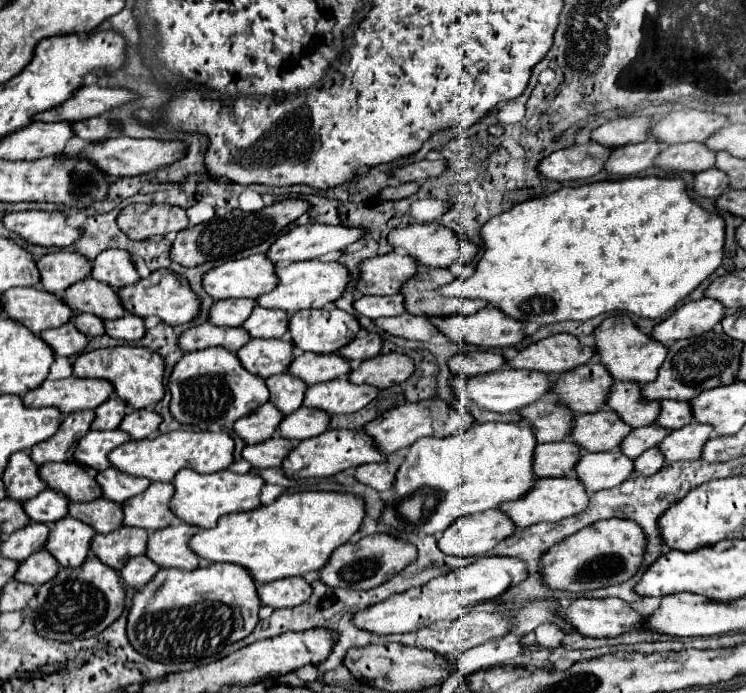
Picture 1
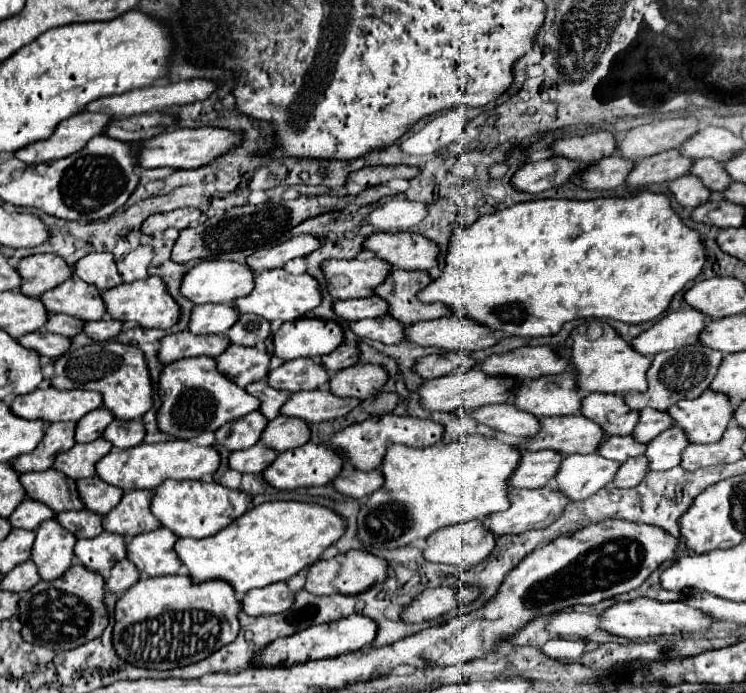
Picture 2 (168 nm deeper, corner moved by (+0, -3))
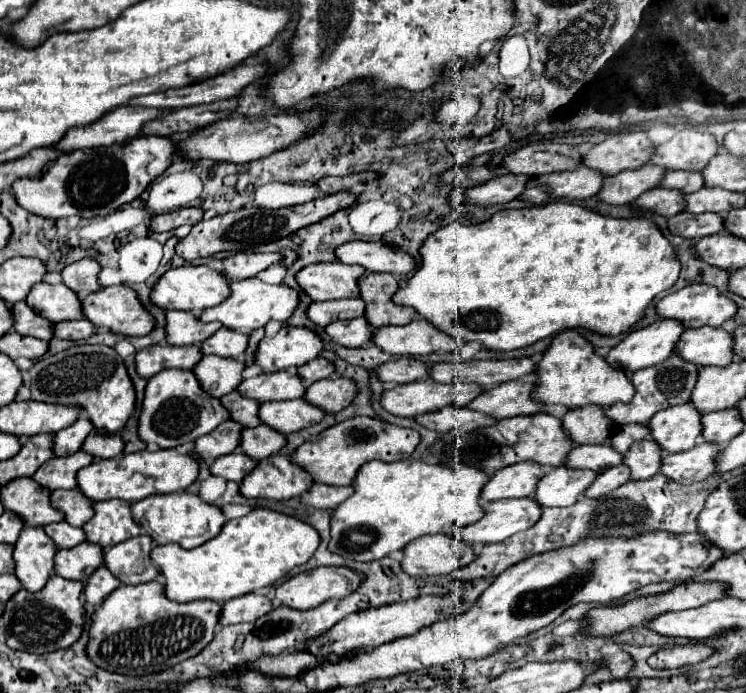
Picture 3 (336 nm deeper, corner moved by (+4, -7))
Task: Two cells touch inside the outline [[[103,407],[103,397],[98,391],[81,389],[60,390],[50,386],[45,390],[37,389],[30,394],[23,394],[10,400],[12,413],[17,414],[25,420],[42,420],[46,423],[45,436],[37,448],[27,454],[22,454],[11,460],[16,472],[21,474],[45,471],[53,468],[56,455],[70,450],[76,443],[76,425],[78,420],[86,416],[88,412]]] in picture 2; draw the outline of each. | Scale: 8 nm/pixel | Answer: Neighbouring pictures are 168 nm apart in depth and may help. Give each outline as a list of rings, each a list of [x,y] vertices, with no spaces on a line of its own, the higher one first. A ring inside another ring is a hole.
[[[50,386],[45,390],[37,389],[30,394],[23,394],[10,400],[12,413],[17,414],[25,420],[42,420],[44,423],[53,422],[77,422],[86,416],[88,412],[103,407],[103,397],[98,391],[81,389],[60,390]]]
[[[77,422],[47,423],[45,436],[37,448],[11,460],[16,472],[21,474],[53,468],[56,455],[70,450],[76,443]]]

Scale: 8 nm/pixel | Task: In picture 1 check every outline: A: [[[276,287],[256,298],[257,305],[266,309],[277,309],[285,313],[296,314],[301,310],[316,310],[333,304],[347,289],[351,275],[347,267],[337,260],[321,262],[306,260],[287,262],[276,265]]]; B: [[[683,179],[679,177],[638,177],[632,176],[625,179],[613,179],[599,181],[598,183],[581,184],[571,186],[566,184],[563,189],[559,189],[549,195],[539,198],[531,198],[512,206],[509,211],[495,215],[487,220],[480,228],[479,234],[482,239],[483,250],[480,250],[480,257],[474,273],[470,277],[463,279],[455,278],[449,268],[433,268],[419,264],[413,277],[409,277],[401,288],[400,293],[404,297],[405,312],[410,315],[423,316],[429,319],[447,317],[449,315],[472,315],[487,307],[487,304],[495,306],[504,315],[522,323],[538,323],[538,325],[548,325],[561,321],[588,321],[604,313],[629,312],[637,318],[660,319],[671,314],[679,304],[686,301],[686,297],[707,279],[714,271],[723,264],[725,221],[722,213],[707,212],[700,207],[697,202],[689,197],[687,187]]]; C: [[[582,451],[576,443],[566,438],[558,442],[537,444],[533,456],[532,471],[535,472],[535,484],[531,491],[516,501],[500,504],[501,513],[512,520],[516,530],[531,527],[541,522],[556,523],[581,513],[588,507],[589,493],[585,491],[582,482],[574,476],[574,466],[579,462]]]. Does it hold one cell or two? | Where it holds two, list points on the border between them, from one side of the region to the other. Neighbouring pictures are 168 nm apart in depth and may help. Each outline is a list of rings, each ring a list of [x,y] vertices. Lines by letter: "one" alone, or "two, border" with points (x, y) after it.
A: one
B: two, border (455, 278), (438, 287), (432, 293), (434, 295), (482, 299), (487, 303)
C: two, border (571, 476), (553, 477), (535, 478)

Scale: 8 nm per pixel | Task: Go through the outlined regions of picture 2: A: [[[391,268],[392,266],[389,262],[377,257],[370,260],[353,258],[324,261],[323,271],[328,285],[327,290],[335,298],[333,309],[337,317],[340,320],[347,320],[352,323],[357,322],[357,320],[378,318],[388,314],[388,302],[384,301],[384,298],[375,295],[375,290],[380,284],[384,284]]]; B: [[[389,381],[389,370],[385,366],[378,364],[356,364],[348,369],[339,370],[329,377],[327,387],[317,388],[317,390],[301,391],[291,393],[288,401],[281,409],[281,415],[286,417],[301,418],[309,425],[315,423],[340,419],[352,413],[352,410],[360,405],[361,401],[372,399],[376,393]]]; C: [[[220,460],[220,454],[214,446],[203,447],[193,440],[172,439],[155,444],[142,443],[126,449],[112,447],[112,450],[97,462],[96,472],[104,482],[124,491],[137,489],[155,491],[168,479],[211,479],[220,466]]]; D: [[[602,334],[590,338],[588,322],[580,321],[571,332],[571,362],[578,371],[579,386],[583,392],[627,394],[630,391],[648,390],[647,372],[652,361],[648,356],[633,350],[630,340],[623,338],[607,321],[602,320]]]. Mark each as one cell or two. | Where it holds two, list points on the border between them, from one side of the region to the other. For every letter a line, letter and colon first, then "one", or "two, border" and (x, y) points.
A: two, border (374, 295), (354, 297), (335, 299)
B: two, border (327, 386), (333, 393), (361, 400)
C: one
D: one

